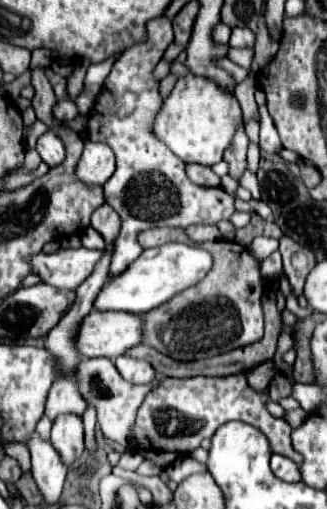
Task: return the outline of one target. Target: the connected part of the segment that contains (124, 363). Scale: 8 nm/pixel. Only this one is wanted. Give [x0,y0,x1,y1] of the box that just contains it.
[115,356,155,384]

